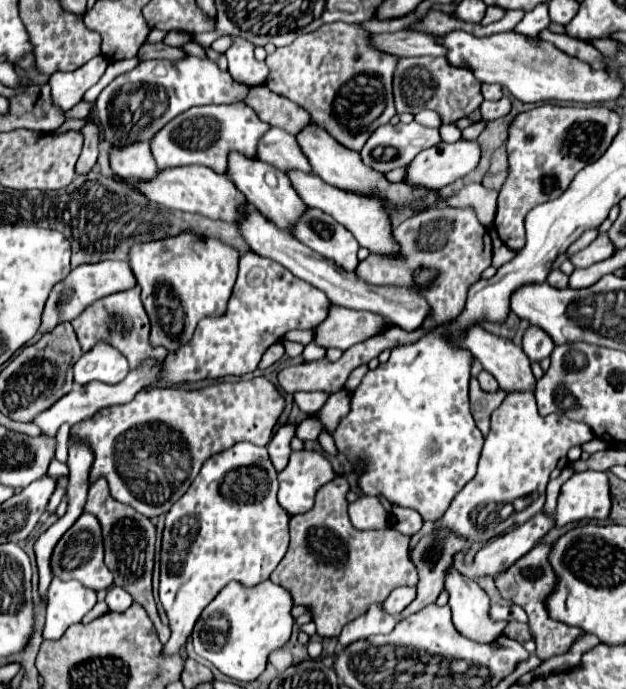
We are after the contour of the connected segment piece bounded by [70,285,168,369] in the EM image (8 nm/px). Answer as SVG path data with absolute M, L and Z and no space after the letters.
M138 285L134 289L120 291L120 293L114 293L114 295L108 295L104 299L96 301L94 305L90 305L82 315L78 315L76 319L72 319L70 323L72 323L74 331L76 331L76 337L80 341L82 351L90 351L98 341L106 339L116 349L120 349L124 357L128 357L128 363L134 369L138 365L142 365L146 359L164 361L166 355L168 355L164 347L150 347L150 343L148 343L150 321L148 321L148 315L144 311L144 307L142 307L140 287Z

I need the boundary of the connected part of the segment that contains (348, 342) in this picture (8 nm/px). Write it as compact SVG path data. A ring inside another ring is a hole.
M330 305L328 317L314 329L314 343L326 349L336 347L346 351L348 347L382 333L388 325L388 319L382 319L370 311L354 311Z

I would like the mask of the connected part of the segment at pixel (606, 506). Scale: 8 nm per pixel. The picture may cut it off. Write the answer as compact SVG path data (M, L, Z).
M602 471L574 473L560 489L556 505L556 527L582 519L606 519L610 511L608 477Z

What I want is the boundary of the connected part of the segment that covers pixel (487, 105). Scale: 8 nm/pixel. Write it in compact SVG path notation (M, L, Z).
M502 97L500 101L484 101L480 105L480 113L482 113L482 119L486 119L486 121L500 119L510 113L510 99Z

